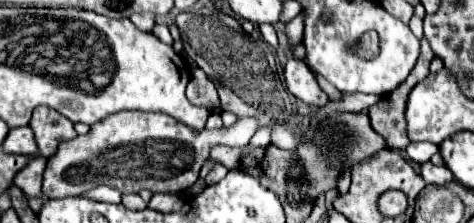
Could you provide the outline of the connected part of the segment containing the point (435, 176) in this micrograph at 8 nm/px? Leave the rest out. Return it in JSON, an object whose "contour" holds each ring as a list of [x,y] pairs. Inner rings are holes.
{"contour":[[[424,162],[424,164],[420,164],[420,172],[422,172],[422,178],[426,180],[426,184],[436,184],[436,186],[444,186],[446,182],[454,180],[452,172],[450,172],[450,170],[446,168],[446,166],[438,168],[438,166],[434,166],[432,162]]]}

